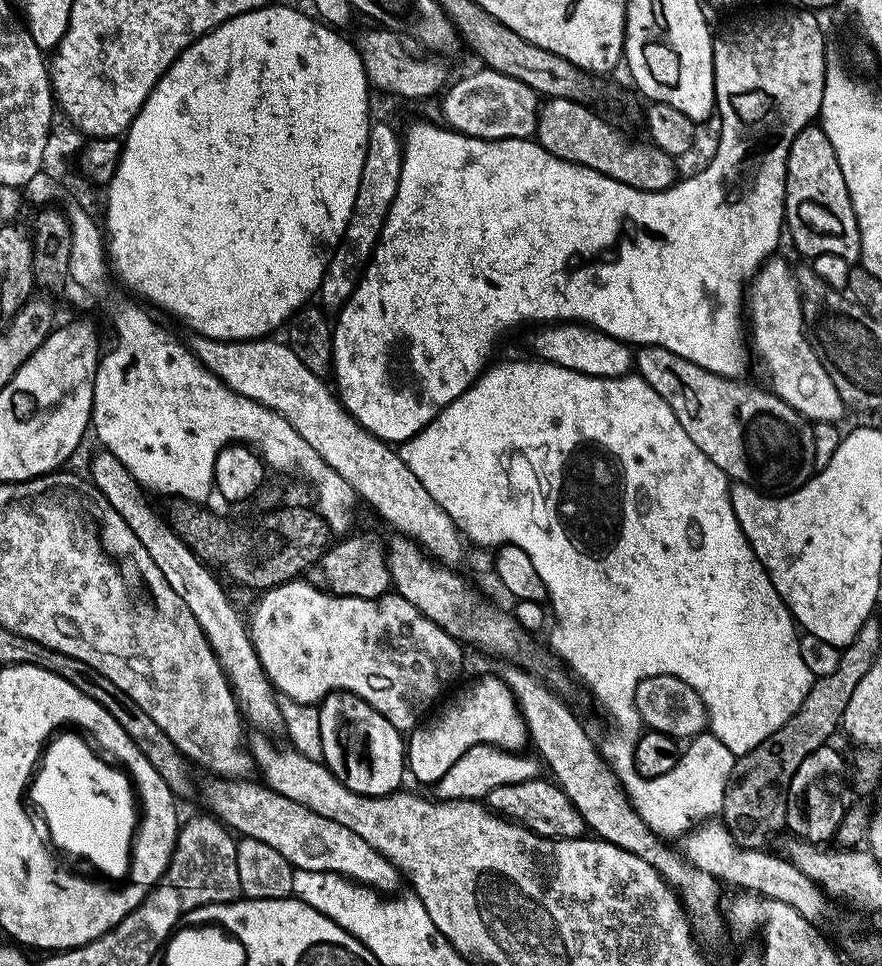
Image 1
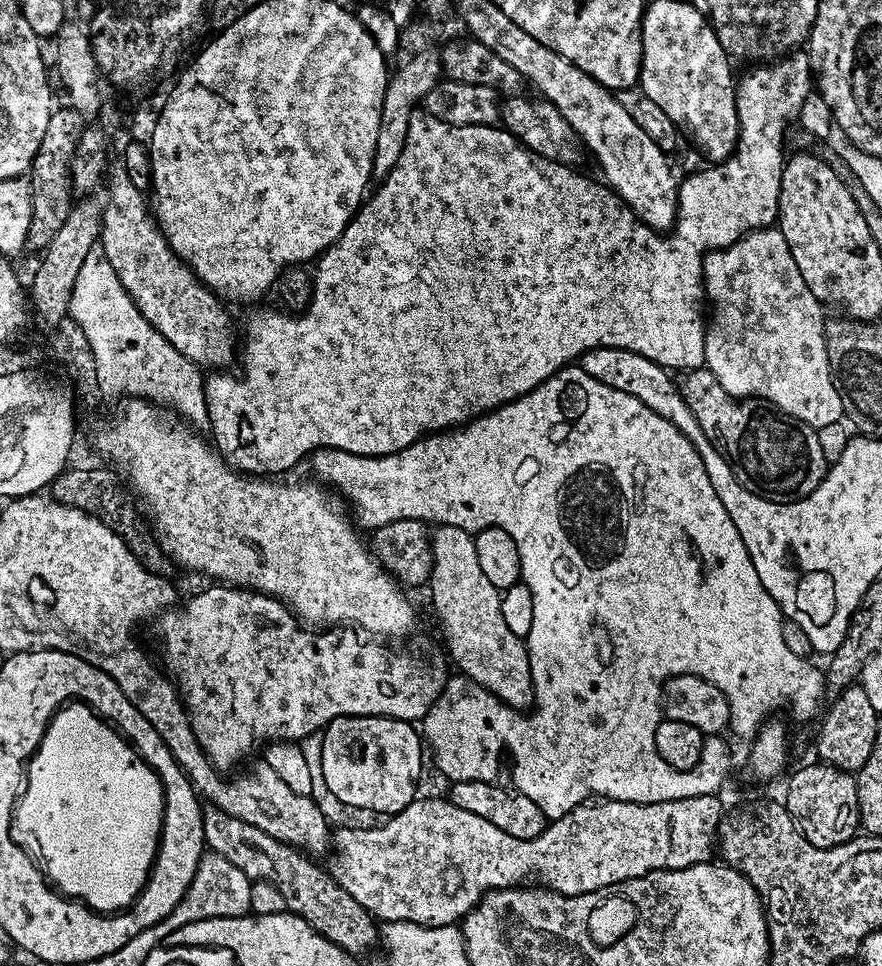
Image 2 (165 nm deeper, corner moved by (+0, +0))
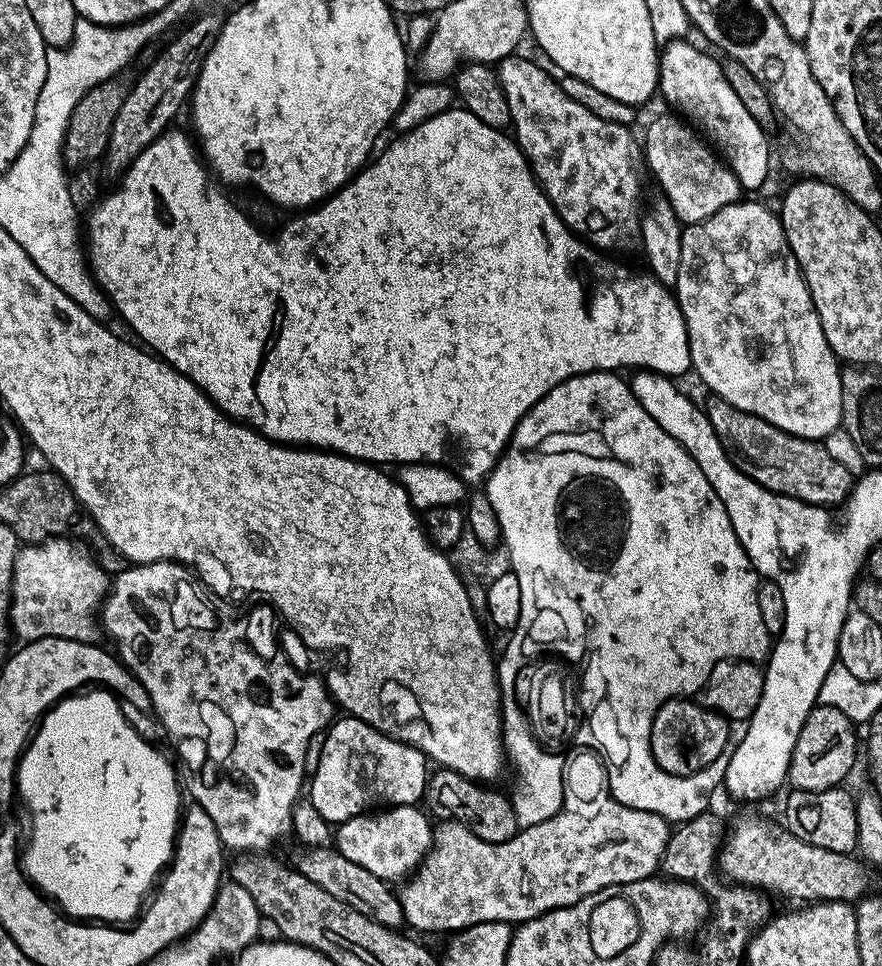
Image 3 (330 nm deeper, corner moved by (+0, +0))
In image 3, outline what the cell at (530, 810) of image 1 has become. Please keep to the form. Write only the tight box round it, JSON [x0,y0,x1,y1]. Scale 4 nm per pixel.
[423,768,520,844]

